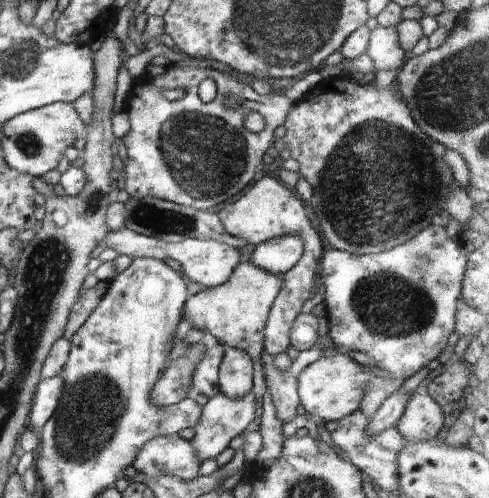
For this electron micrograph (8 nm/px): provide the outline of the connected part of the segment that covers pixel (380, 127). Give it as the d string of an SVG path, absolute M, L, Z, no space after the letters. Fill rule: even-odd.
M342 74L323 79L313 89L294 102L286 115L286 120L279 134L286 142L287 148L290 149L291 158L299 162L298 173L312 187L313 193L309 201L310 206L314 209L314 214L320 220L320 234L328 240L328 244L332 249L346 251L351 255L379 253L408 242L410 236L415 237L419 233L418 230L424 230L432 222L433 216L446 210L448 196L454 188L459 186L458 181L454 180L453 174L444 160L445 146L432 140L416 124L416 121L411 117L407 102L393 85L379 88L374 82L363 84Z

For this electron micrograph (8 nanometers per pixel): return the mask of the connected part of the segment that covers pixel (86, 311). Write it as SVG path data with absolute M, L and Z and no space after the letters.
M98 281L97 285L86 292L83 296L77 298L76 304L72 306L70 316L63 332L63 337L70 340L73 334L88 320L88 317L96 305L101 301L102 296L106 294L110 282Z

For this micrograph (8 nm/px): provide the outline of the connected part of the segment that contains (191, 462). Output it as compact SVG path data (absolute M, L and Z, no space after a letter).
M178 433L150 439L133 460L141 475L174 475L185 481L199 475L200 463L192 443L179 438Z

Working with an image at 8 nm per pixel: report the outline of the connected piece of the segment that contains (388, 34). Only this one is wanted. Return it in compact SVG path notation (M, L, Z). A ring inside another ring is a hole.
M380 25L371 31L365 53L373 60L374 74L398 68L409 56L400 44L397 27L384 28Z

